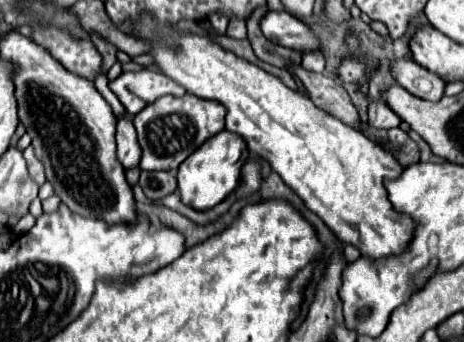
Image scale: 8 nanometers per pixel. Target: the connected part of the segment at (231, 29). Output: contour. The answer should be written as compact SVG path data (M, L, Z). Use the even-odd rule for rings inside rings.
M232 18L230 20L230 26L228 26L228 30L226 30L226 34L230 36L230 38L246 38L246 22L242 20L242 18Z

